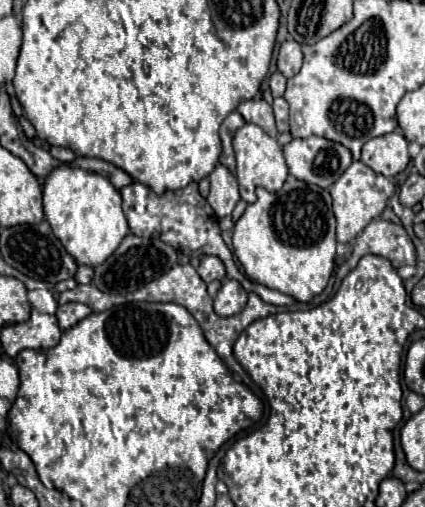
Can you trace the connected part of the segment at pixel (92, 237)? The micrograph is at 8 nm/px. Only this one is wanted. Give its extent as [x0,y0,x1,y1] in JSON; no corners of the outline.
[43,163,129,265]

